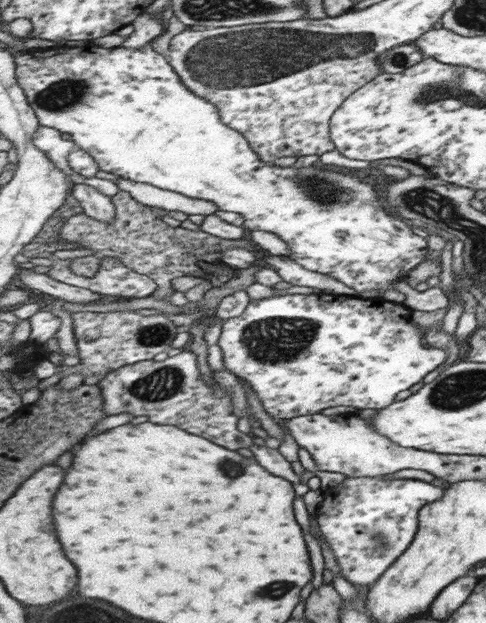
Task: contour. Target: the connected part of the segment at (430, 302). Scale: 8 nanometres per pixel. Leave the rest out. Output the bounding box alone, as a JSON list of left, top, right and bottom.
[392,280,450,312]

